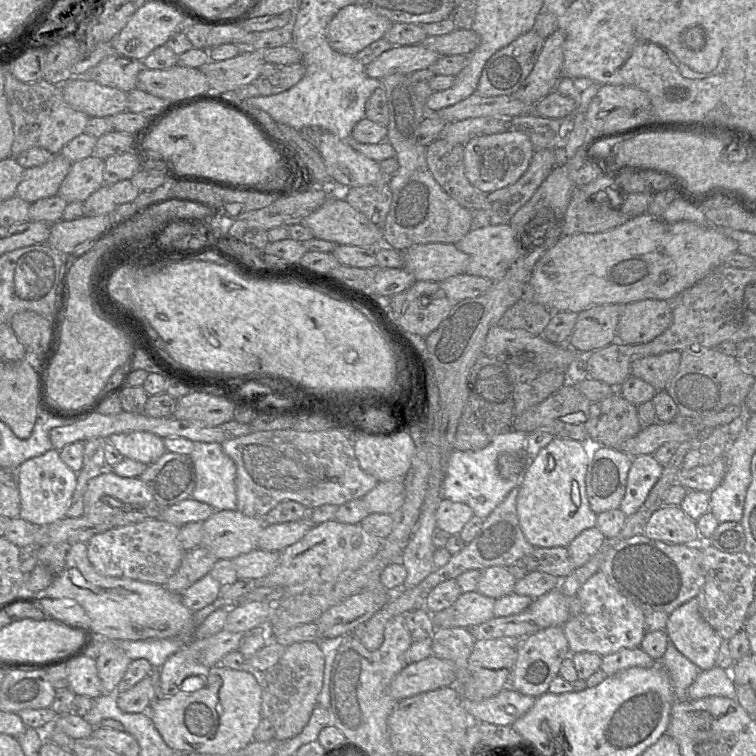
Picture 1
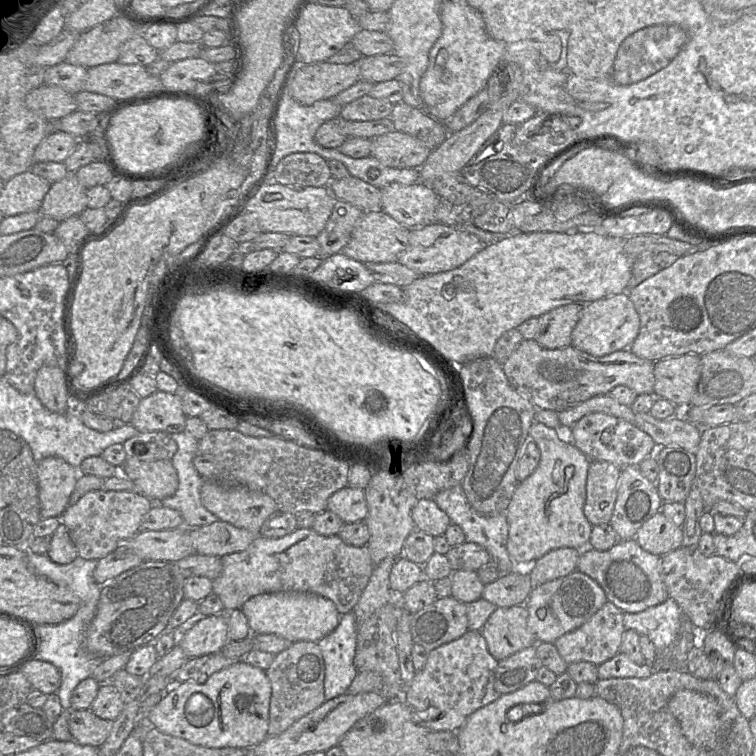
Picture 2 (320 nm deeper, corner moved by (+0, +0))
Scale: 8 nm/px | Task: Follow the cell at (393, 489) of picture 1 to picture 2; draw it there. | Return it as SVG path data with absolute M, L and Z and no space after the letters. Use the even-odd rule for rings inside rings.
M346 486L336 491L327 501L327 510L338 515L344 523L364 521L368 514L364 489Z

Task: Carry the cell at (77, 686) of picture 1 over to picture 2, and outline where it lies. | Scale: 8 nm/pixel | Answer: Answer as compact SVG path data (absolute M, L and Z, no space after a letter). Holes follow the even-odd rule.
M31 659L22 664L17 673L22 672L34 689L49 695L56 693L61 684L61 673L52 663Z

